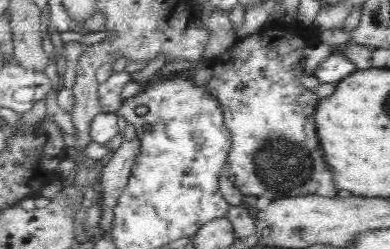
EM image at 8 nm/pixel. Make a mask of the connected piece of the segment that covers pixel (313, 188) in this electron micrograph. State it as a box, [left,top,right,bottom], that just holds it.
[203,18,337,201]

